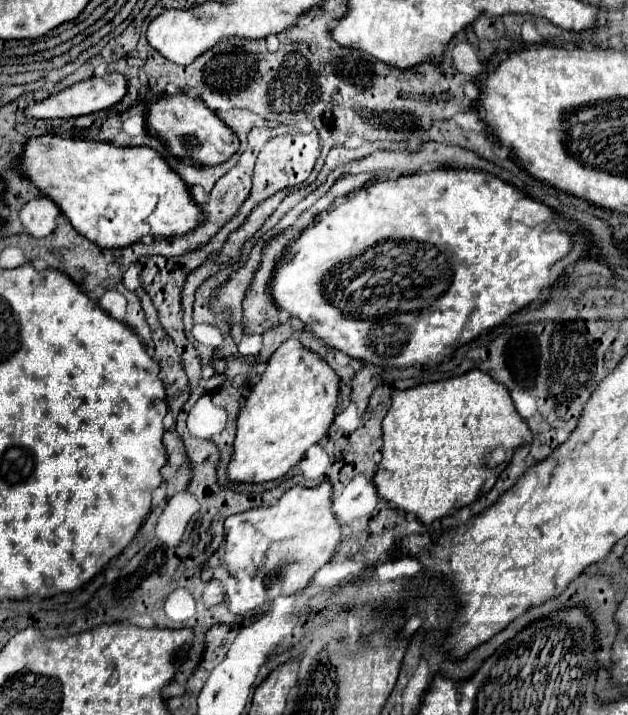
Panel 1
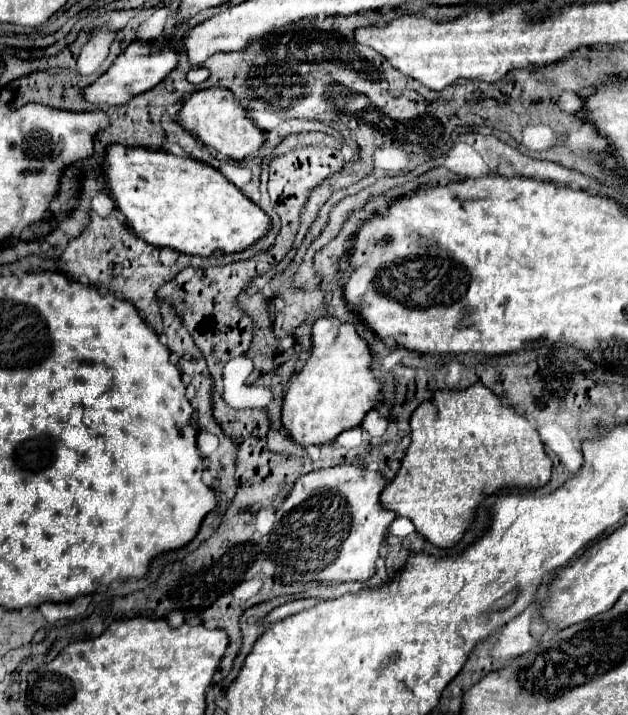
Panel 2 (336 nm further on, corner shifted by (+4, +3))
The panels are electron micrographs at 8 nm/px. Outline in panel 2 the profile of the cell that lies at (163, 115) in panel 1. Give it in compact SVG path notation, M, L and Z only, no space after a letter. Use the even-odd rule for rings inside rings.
M210 87L192 93L192 97L182 105L180 125L204 141L204 145L216 149L224 157L230 157L232 161L244 161L248 155L258 153L266 141L262 129L248 117L248 111L236 105L234 95L224 87Z

